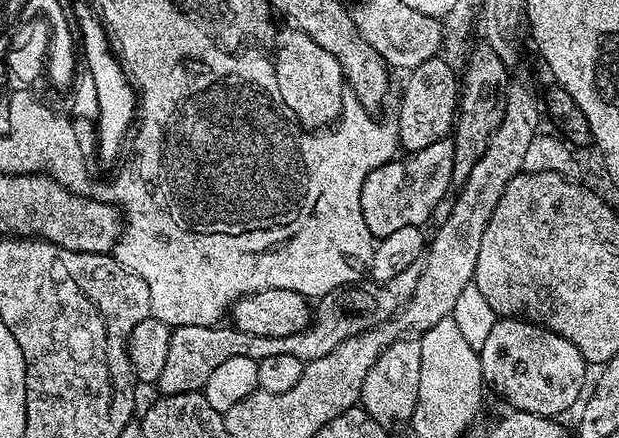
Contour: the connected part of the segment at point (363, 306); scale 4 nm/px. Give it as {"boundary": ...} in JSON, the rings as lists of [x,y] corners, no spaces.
{"boundary":[[[421,258],[414,261],[414,265],[402,269],[402,273],[390,277],[390,281],[385,283],[361,281],[319,296],[314,303],[311,323],[298,333],[290,333],[290,337],[258,337],[254,333],[242,333],[231,325],[173,327],[170,354],[166,357],[166,369],[162,369],[159,390],[165,395],[177,395],[187,391],[203,392],[214,369],[218,369],[218,365],[225,363],[229,357],[250,357],[259,361],[266,357],[290,353],[290,357],[298,357],[304,364],[318,361],[318,357],[334,353],[334,349],[338,349],[342,341],[363,331],[369,331],[370,328],[377,327],[397,315],[410,301],[410,297],[414,297],[414,288],[422,278],[423,268],[424,260]]]}

